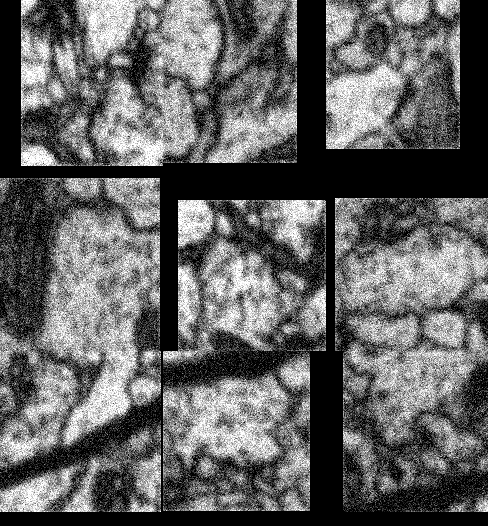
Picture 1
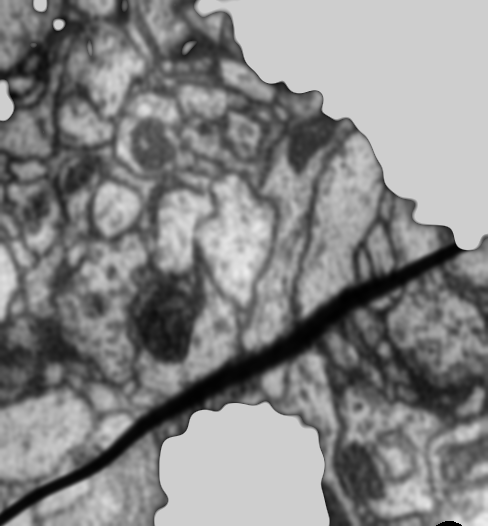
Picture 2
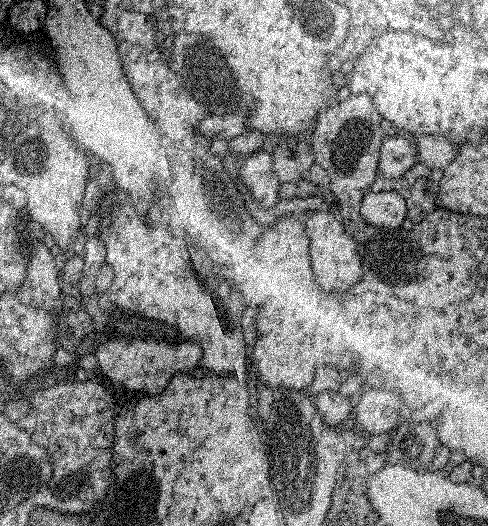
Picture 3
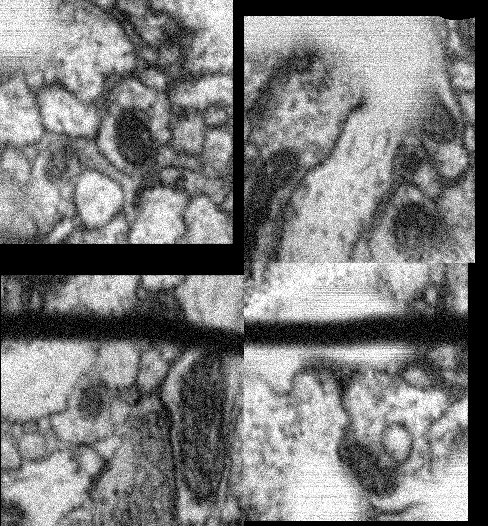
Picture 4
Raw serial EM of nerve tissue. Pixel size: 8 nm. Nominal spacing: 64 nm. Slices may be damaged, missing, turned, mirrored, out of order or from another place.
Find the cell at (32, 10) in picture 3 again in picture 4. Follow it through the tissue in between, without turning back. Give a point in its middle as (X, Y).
(464, 76)

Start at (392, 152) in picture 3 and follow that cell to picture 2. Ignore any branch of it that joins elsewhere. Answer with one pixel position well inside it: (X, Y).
(79, 125)

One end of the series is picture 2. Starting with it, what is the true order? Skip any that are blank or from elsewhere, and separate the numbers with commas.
2, 4, 1, 3

